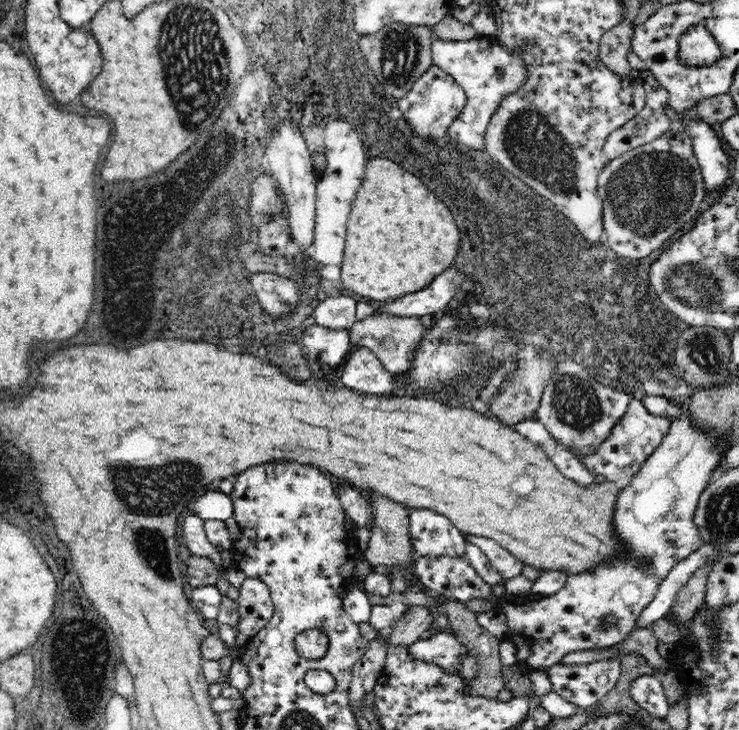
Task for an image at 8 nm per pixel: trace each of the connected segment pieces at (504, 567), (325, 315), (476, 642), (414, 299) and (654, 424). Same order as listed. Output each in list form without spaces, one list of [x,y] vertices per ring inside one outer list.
[[[464,533],[463,536],[466,541],[470,541],[481,549],[488,557],[492,568],[494,568],[504,580],[521,574],[522,567],[525,564],[496,542],[480,536],[468,535],[466,533]]]
[[[350,296],[326,298],[313,310],[310,322],[331,330],[349,330],[357,322],[356,304]]]
[[[450,600],[440,602],[438,606],[434,606],[435,612],[444,613],[448,617],[449,628],[456,631],[456,637],[462,641],[462,645],[468,646],[470,654],[476,659],[478,672],[474,679],[467,681],[468,688],[472,694],[479,694],[484,698],[495,700],[498,692],[504,690],[505,676],[502,674],[502,665],[500,665],[500,655],[498,655],[498,647],[500,642],[495,640],[492,634],[482,628],[476,621],[476,612],[468,610],[463,602]]]
[[[450,268],[446,270],[446,274],[442,274],[442,278],[438,278],[438,282],[432,282],[430,286],[426,286],[424,290],[416,292],[416,294],[404,295],[392,302],[375,310],[376,315],[386,315],[411,318],[433,315],[438,310],[443,310],[452,300],[452,294],[460,288],[464,276],[458,268]]]
[[[630,400],[626,414],[618,421],[609,438],[594,450],[593,454],[576,454],[584,466],[593,474],[602,474],[608,481],[615,482],[621,489],[625,487],[632,475],[642,463],[654,452],[654,449],[668,434],[671,418],[661,411],[647,407],[646,400]]]

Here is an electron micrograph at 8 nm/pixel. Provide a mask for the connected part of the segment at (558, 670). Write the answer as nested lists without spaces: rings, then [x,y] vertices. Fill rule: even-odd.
[[[619,658],[580,666],[559,662],[538,671],[546,671],[552,681],[552,690],[581,710],[590,709],[599,700],[611,695],[621,675]]]

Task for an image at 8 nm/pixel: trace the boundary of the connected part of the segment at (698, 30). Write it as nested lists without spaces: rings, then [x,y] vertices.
[[[702,24],[690,26],[678,42],[678,61],[682,65],[711,65],[720,57],[718,43]]]

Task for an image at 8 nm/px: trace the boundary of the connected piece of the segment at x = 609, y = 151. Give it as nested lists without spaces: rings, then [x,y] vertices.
[[[646,68],[636,75],[644,86],[644,91],[646,91],[645,105],[642,107],[642,110],[638,111],[638,114],[634,115],[634,118],[628,119],[621,127],[610,133],[603,148],[608,160],[622,156],[625,152],[636,147],[648,144],[655,138],[660,138],[668,129],[674,126],[668,115],[666,115],[666,105],[669,98],[666,88],[663,88],[658,79],[652,74],[652,71]]]

